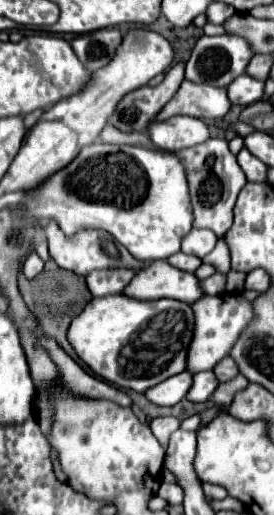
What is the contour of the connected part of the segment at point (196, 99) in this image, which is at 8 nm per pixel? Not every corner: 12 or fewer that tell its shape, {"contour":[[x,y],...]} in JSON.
{"contour":[[183,80],[153,122],[177,114],[223,118],[231,108],[225,88]]}

